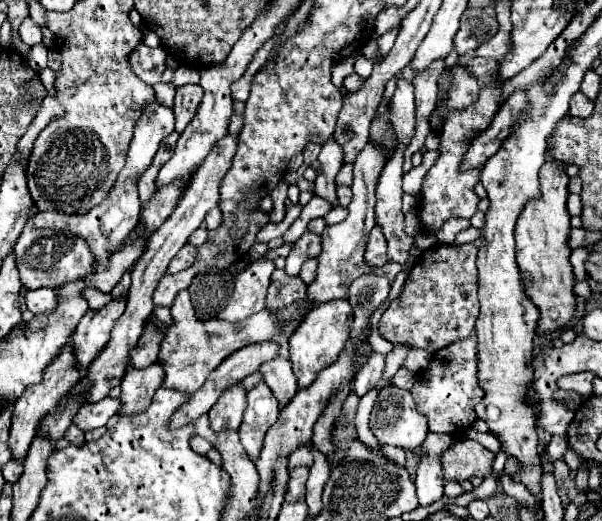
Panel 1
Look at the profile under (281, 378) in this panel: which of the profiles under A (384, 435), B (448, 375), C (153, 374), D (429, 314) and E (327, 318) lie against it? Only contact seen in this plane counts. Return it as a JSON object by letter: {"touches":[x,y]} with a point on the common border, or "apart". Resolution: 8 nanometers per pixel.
{"A":"apart","B":"apart","C":"apart","D":"apart","E":{"touches":[293,373]}}

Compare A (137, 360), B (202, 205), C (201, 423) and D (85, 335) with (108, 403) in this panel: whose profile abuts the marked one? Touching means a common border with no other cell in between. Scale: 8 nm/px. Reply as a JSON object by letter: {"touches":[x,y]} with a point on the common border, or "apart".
{"A":"apart","B":{"touches":[96,400]},"C":"apart","D":"apart"}

